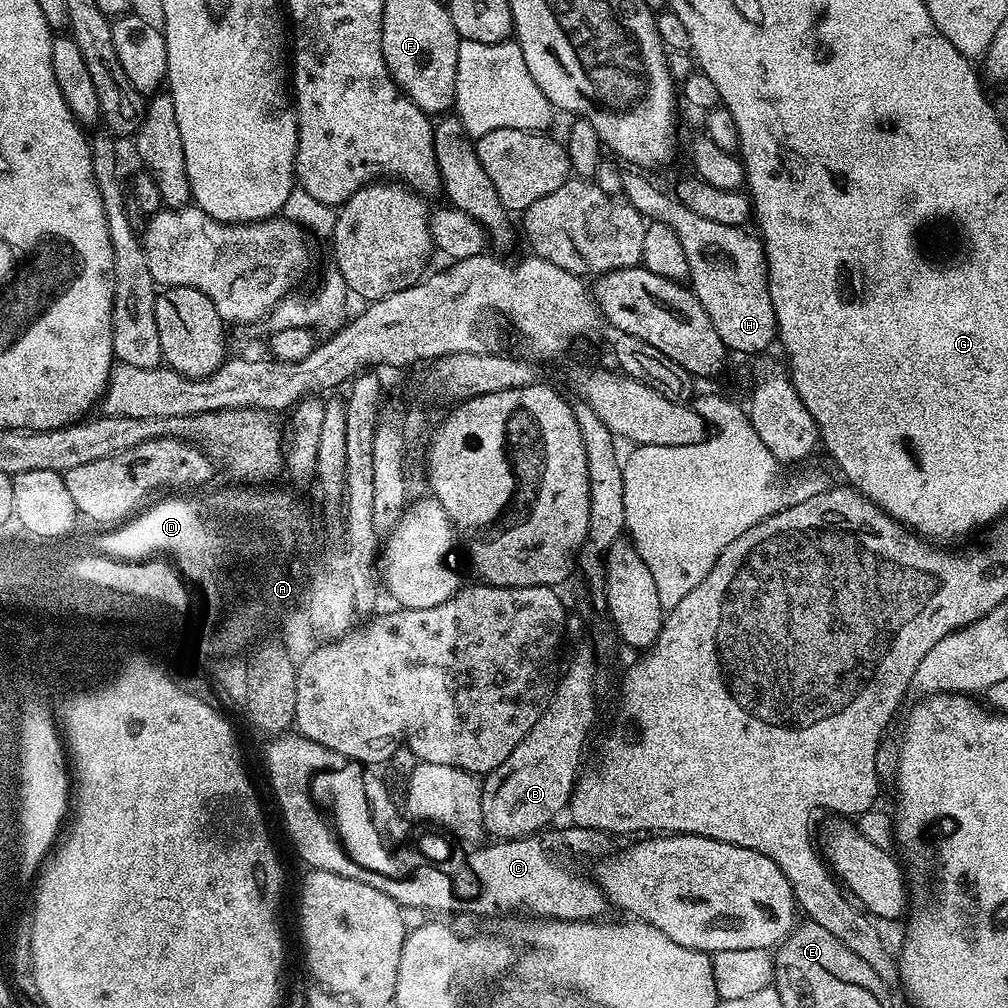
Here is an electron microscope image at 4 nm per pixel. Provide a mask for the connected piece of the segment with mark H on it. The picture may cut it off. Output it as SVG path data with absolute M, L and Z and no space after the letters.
M636 168L622 171L621 188L624 198L646 220L666 224L675 230L682 250L685 251L689 285L714 323L714 330L718 332L725 349L749 356L765 353L769 349L767 347L777 339L777 320L774 318L774 306L770 298L768 259L763 241L755 233L750 234L745 227L720 224L696 214L671 193L668 195L662 192L645 176L643 171Z

